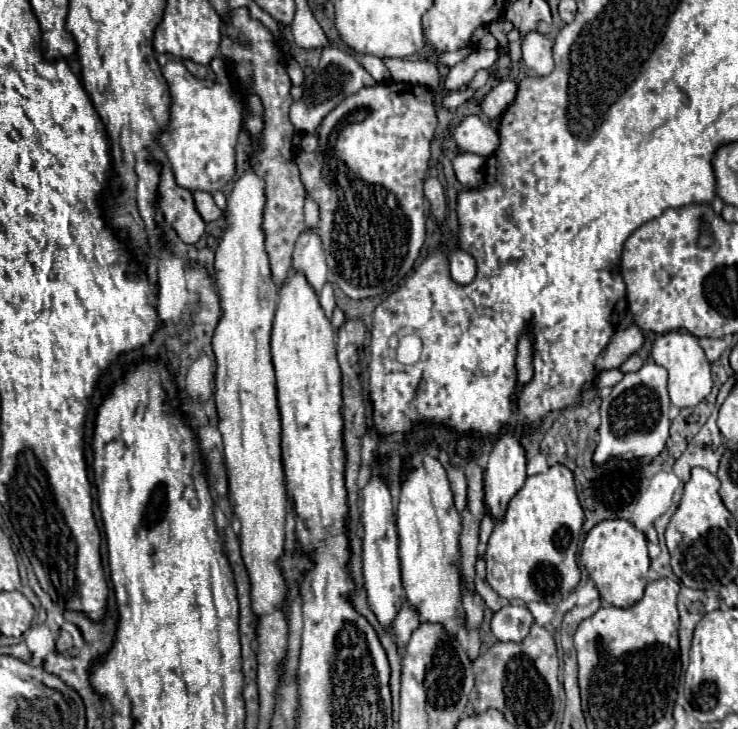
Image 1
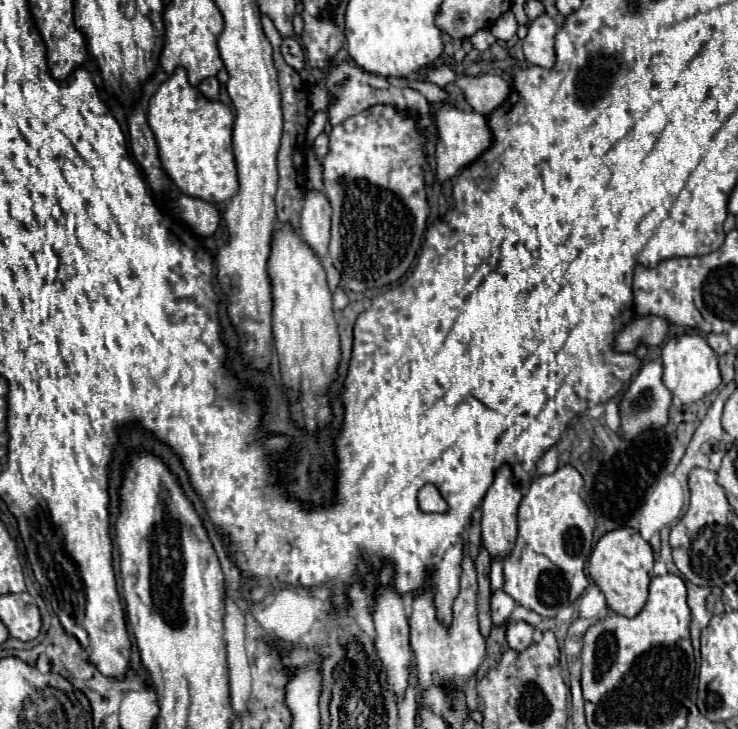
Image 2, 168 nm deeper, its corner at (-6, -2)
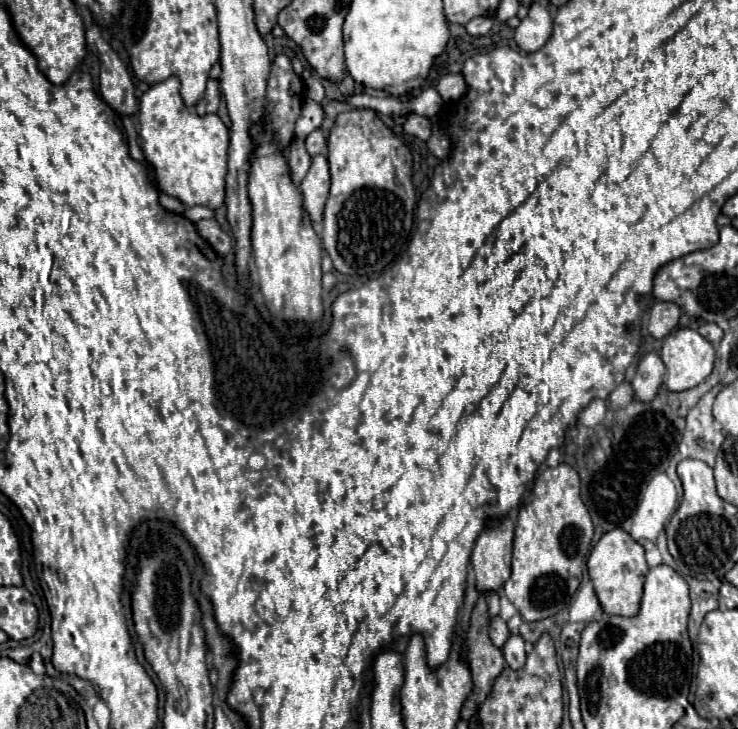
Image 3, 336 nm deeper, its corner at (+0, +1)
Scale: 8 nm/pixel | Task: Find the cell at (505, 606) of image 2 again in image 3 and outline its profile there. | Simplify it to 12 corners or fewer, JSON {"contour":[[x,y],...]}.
{"contour":[[493,616],[489,624],[489,638],[503,646],[509,630],[501,616]]}

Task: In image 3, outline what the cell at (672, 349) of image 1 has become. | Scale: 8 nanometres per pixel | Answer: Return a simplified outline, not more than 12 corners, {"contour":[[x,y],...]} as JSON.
{"contour":[[697,330],[663,340],[665,386],[683,392],[711,374],[715,350]]}

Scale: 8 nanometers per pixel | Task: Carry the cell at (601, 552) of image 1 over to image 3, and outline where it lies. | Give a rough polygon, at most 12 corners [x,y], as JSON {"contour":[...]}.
{"contour":[[625,530],[601,536],[587,558],[607,614],[635,616],[645,550]]}

